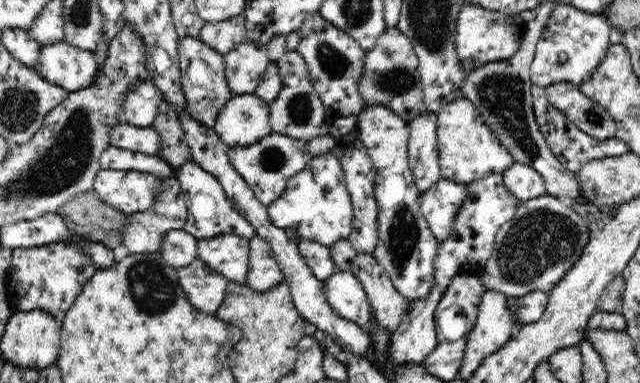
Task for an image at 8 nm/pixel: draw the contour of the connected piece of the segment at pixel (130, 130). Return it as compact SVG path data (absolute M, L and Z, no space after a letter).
M120 122L110 132L110 144L132 152L156 156L160 150L160 135L154 127L142 128Z

